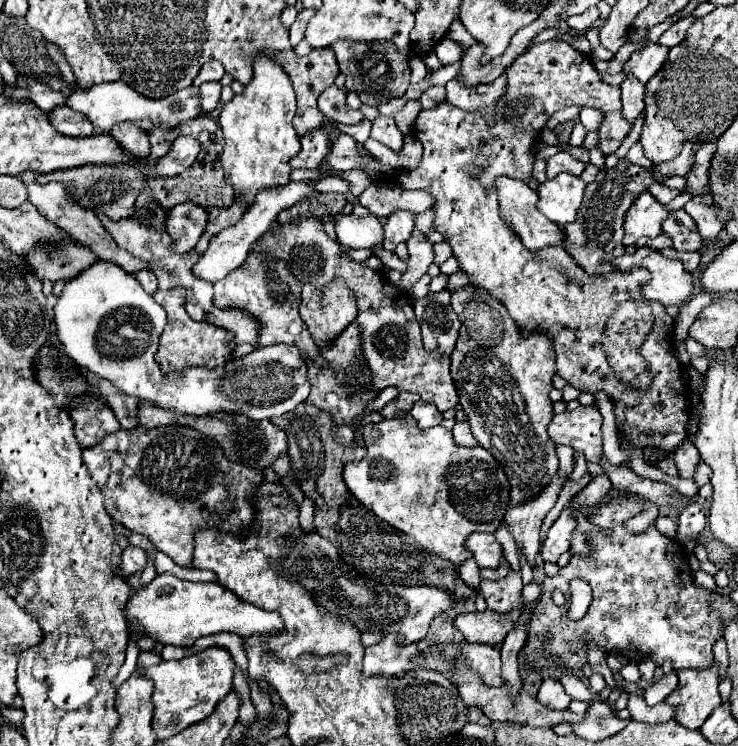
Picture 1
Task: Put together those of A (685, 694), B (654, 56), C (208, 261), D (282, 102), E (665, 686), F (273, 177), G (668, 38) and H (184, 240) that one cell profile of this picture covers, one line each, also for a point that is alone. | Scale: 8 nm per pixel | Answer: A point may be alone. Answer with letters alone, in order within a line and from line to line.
A
B
C
D F
E
G
H

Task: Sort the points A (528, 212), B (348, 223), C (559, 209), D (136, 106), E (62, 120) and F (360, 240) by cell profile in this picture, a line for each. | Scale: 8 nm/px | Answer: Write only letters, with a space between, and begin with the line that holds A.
A
B F
C
D
E

